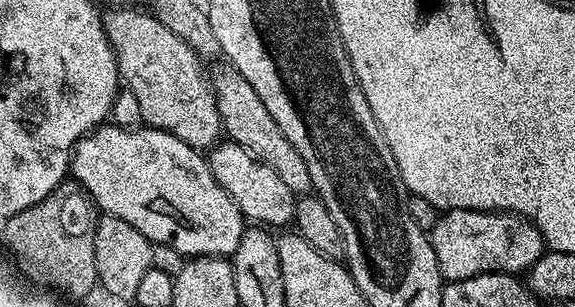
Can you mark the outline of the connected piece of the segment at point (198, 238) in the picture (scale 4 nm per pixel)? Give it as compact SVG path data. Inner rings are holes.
M107 122L82 136L71 154L70 175L74 183L87 193L100 213L129 222L152 244L173 246L184 258L197 256L234 257L245 231L245 217L213 178L211 165L202 151L190 148L181 138L160 128L140 126L130 130Z

